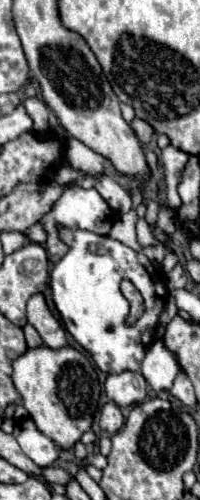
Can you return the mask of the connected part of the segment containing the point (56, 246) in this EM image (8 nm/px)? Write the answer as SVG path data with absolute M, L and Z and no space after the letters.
M73 186L69 190L65 190L61 194L61 198L55 202L55 206L51 208L51 212L47 212L43 218L41 218L41 224L45 226L45 230L49 232L49 238L47 238L47 248L49 248L49 258L51 262L59 262L65 254L67 254L67 244L61 242L59 238L59 228L79 228L79 230L89 230L93 234L109 234L111 226L115 222L115 212L109 208L109 204L99 196L97 190L89 188L79 188L79 186Z

